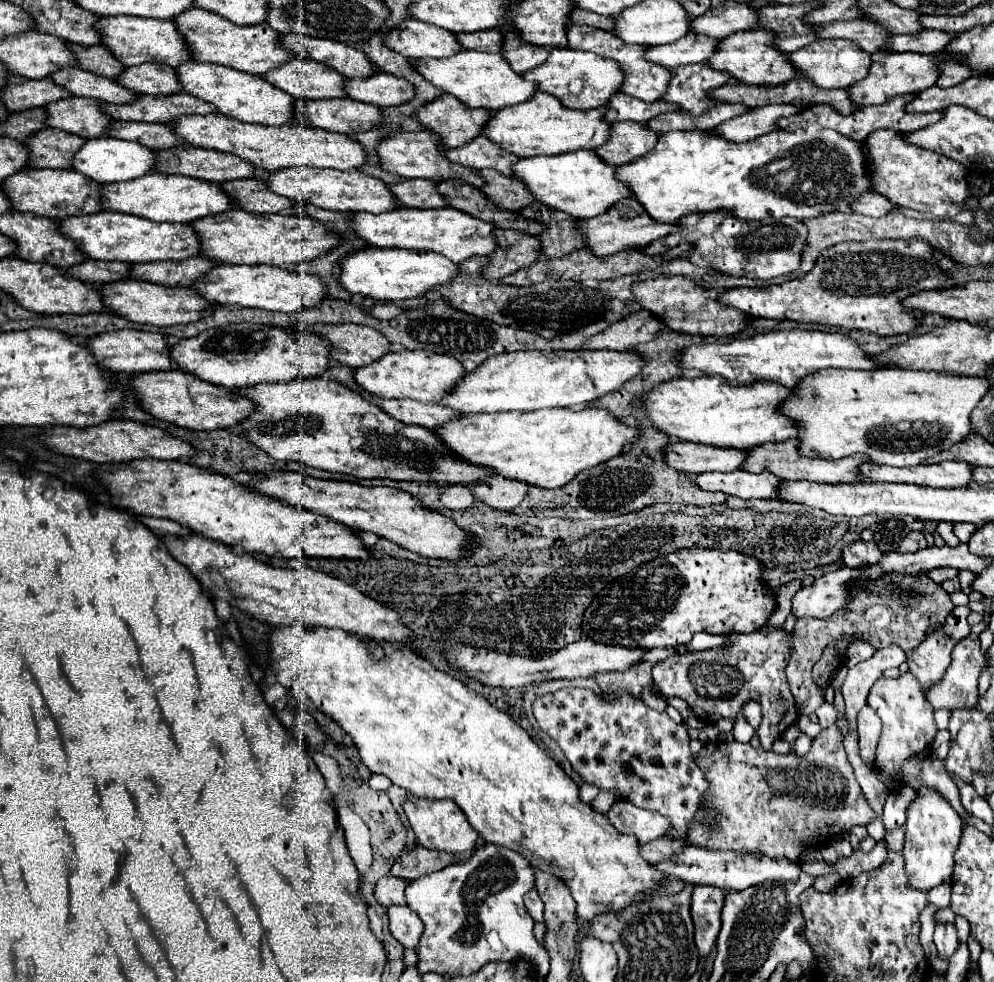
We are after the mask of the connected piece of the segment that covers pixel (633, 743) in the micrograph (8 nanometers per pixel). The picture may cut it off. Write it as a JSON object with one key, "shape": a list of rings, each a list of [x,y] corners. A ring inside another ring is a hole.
{"shape":[[[562,689],[534,703],[534,717],[542,731],[558,741],[572,767],[586,783],[616,789],[620,799],[656,811],[670,819],[672,839],[686,839],[688,823],[708,789],[704,773],[688,749],[688,733],[664,711],[654,711],[638,699],[616,691],[618,701],[598,699],[588,689]]]}

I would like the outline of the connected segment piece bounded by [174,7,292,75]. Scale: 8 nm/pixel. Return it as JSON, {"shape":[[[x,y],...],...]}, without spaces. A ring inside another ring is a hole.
{"shape":[[[198,7],[188,9],[174,21],[176,21],[178,31],[184,33],[184,39],[188,41],[196,61],[226,65],[226,67],[232,67],[238,71],[264,75],[272,69],[278,69],[278,65],[286,65],[292,59],[292,53],[284,53],[284,49],[280,49],[280,45],[276,45],[276,37],[280,33],[276,33],[276,29],[272,29],[268,23],[240,27],[220,15],[208,13]]]}

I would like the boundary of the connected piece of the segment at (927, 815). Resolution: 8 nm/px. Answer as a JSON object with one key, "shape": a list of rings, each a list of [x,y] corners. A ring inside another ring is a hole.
{"shape":[[[920,785],[916,789],[916,797],[912,799],[906,813],[906,841],[904,841],[904,859],[906,859],[906,877],[912,889],[930,891],[952,877],[954,869],[954,851],[960,843],[960,815],[952,809],[952,805],[932,787]]]}

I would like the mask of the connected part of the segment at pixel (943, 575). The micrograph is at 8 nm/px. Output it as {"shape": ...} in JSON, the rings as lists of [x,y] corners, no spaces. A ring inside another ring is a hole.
{"shape":[[[949,567],[936,568],[928,571],[928,577],[932,577],[932,580],[935,583],[942,584],[947,579],[954,579],[954,577],[958,577],[958,571]]]}

